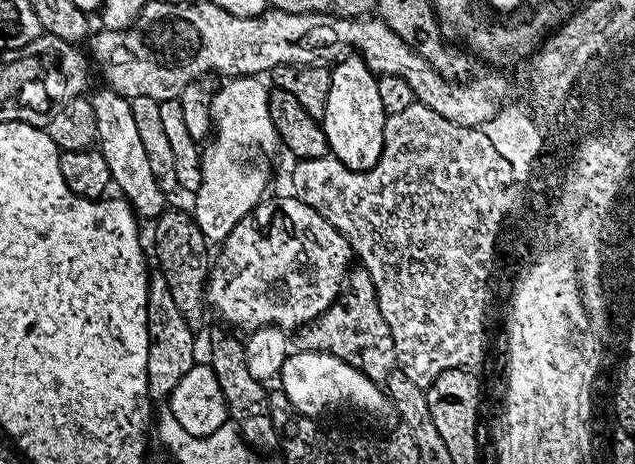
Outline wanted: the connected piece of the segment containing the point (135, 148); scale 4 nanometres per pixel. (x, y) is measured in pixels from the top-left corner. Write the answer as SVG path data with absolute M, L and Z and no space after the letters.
M101 87L97 94L92 94L95 111L95 127L97 128L96 144L101 150L103 159L107 159L107 167L111 167L111 179L116 188L121 188L120 196L128 201L138 218L156 219L167 208L167 195L155 183L155 175L151 175L151 166L147 160L147 151L139 139L139 131L135 127L135 115L131 115L130 98L119 95L115 90Z

